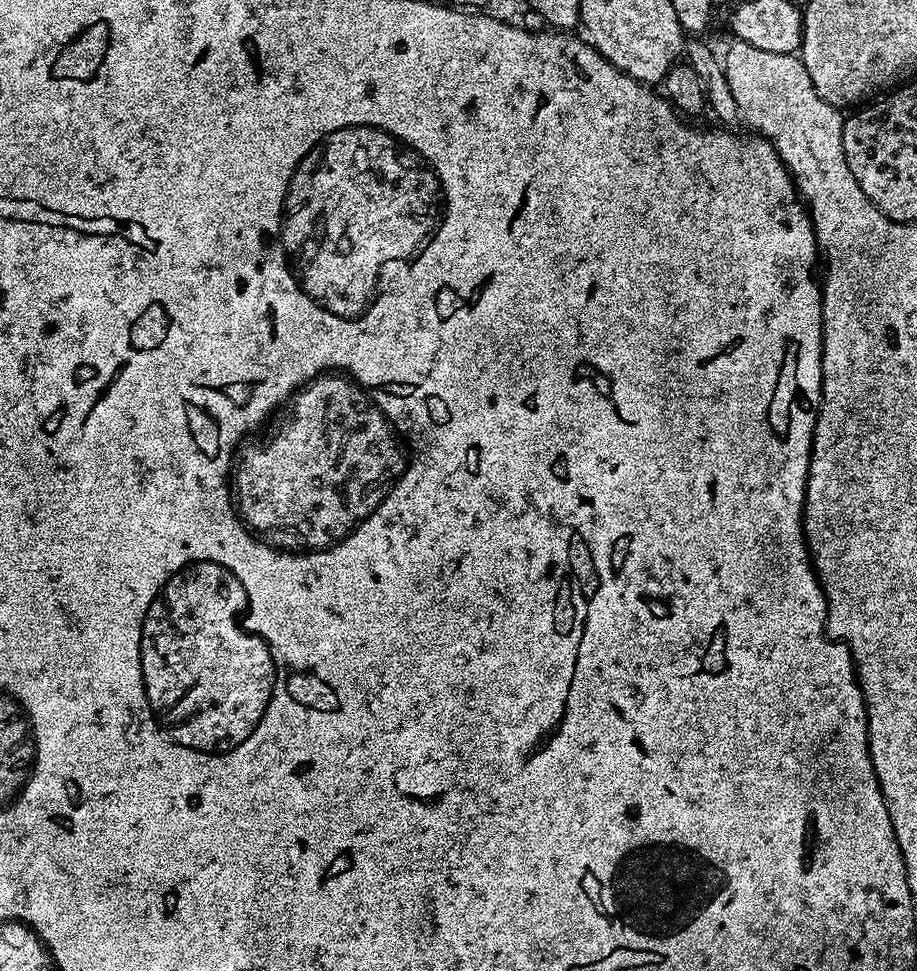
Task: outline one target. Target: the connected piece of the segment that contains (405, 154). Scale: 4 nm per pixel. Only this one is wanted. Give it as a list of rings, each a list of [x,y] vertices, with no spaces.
[[[343,128],[337,132],[331,132],[320,143],[307,152],[302,162],[297,166],[288,183],[288,192],[284,195],[284,214],[280,226],[280,242],[284,245],[288,257],[292,275],[299,282],[301,290],[318,306],[330,310],[330,314],[355,318],[361,316],[367,310],[377,295],[376,283],[380,280],[380,271],[387,264],[395,260],[407,261],[417,255],[418,249],[431,237],[438,227],[438,221],[442,215],[442,193],[440,191],[440,179],[429,168],[427,162],[407,144],[400,143],[395,136],[384,132],[381,128]]]

